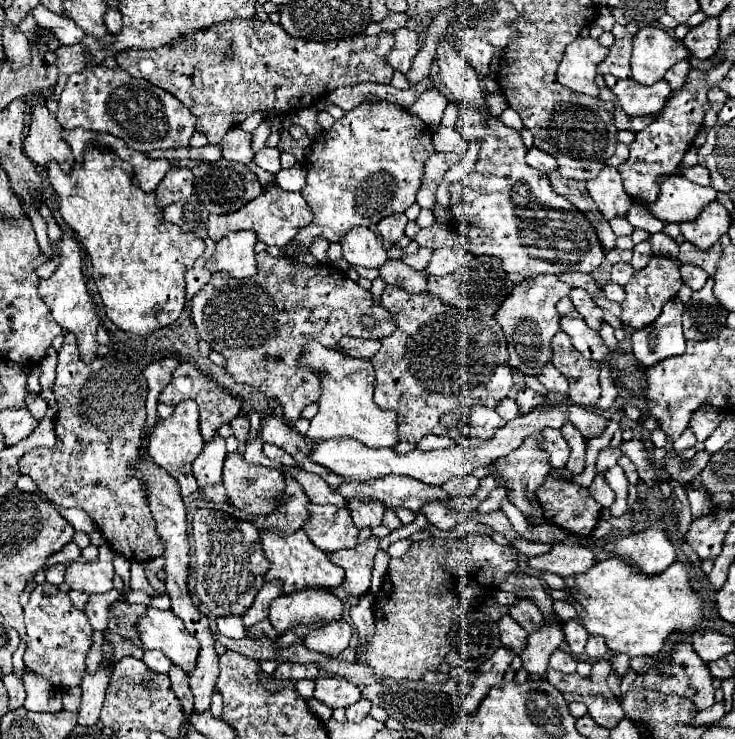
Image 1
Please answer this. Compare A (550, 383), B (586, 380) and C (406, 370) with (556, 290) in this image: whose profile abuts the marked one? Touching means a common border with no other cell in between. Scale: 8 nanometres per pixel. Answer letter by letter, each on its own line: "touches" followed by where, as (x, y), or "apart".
A: touches (542, 368)
B: touches (551, 346)
C: touches (505, 339)

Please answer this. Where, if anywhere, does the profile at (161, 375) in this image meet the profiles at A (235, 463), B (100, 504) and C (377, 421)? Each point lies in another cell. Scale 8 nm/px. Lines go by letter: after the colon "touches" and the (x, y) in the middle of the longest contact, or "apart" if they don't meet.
A: apart
B: touches (145, 402)
C: apart

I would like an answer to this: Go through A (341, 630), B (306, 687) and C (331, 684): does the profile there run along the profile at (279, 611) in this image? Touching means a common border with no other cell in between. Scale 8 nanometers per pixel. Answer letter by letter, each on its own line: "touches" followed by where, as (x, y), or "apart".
A: touches (334, 620)
B: apart
C: apart

